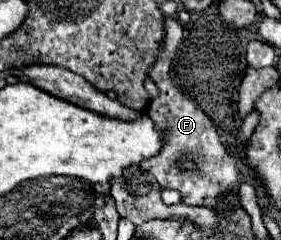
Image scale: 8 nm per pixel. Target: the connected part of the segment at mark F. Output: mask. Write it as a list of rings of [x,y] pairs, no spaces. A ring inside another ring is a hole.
[[[165,18],[163,52],[159,60],[153,64],[153,68],[149,70],[151,80],[159,86],[159,96],[153,98],[147,108],[147,114],[151,114],[151,120],[157,132],[163,134],[163,148],[159,154],[151,156],[151,160],[143,160],[141,168],[151,172],[163,188],[179,190],[183,194],[185,204],[213,208],[215,204],[221,202],[221,194],[237,190],[241,182],[241,174],[239,174],[235,160],[229,156],[229,152],[221,144],[217,128],[207,118],[207,114],[193,100],[189,100],[177,86],[173,86],[169,78],[169,64],[171,64],[171,58],[175,56],[177,44],[181,42],[181,36],[183,36],[183,28],[179,20]],[[181,156],[191,156],[193,162],[197,164],[197,170],[179,168]]]

